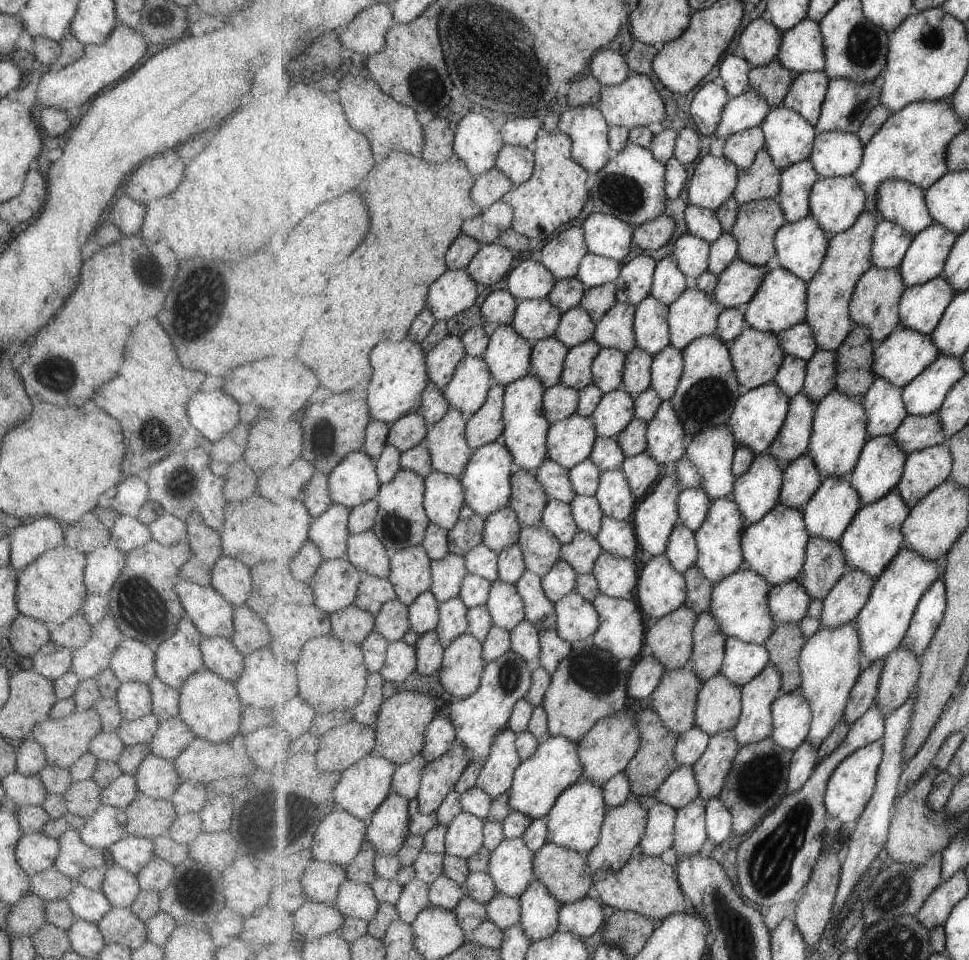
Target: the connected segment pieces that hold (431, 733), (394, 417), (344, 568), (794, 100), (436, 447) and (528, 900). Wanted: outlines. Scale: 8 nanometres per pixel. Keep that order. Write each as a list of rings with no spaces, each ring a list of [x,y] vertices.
[[[438,714],[433,723],[429,724],[422,755],[428,762],[435,761],[445,756],[456,744],[456,726],[452,724],[450,718]]]
[[[427,308],[417,316],[409,332],[407,339],[402,341],[389,340],[373,348],[374,375],[368,387],[368,405],[372,418],[376,421],[383,421],[390,425],[396,423],[402,416],[420,410],[425,389],[429,386],[430,376],[428,369],[428,356],[422,347],[422,342],[429,336],[437,318]]]
[[[346,558],[335,560],[324,560],[317,568],[317,573],[311,584],[316,594],[316,606],[325,613],[335,613],[348,608],[356,603],[360,595],[360,585],[364,574],[357,570],[350,560]]]
[[[825,71],[797,75],[784,105],[796,110],[809,124],[817,127],[825,96],[828,95],[830,80]]]
[[[451,406],[443,420],[440,420],[437,424],[428,425],[428,433],[422,444],[426,445],[429,452],[432,453],[432,465],[435,471],[444,472],[460,479],[464,475],[475,451],[466,439],[468,421],[463,412]]]
[[[536,881],[519,898],[521,926],[532,943],[550,938],[560,929],[561,902],[543,882]]]

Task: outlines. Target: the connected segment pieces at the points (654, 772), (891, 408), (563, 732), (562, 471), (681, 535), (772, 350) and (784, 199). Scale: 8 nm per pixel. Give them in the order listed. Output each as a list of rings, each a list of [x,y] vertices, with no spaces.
[[[641,709],[637,711],[635,722],[639,728],[640,748],[637,756],[629,762],[629,767],[625,770],[629,776],[629,782],[632,785],[632,792],[637,796],[653,796],[657,792],[657,788],[669,779],[680,766],[677,764],[676,747],[679,736],[669,732],[661,722],[661,716],[657,716],[657,712],[650,709]]]
[[[878,378],[861,398],[868,413],[869,438],[895,433],[909,415],[903,389],[895,388],[889,380]]]
[[[587,646],[582,653],[573,651],[562,664],[559,664],[559,668],[555,670],[555,673],[552,675],[551,687],[547,690],[547,694],[545,694],[543,706],[549,720],[550,736],[565,736],[565,738],[579,743],[601,720],[624,711],[629,698],[629,674],[630,669],[627,671],[619,670],[619,660],[615,660],[615,656],[611,656],[605,650]]]
[[[549,458],[537,470],[537,478],[544,484],[551,499],[571,503],[578,495],[570,479],[570,470]]]
[[[679,523],[669,537],[666,556],[669,556],[673,568],[685,573],[697,563],[699,545],[696,531],[683,523]]]
[[[747,326],[729,345],[740,383],[748,390],[772,383],[787,356],[773,332],[759,332]]]
[[[805,160],[781,172],[781,192],[778,200],[784,208],[787,223],[809,217],[809,198],[813,186],[820,180],[811,160]]]

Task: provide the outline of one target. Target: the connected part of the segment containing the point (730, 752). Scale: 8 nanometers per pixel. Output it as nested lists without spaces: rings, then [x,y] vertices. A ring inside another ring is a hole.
[[[733,730],[721,732],[711,738],[707,751],[693,764],[699,796],[706,802],[716,799],[725,789],[725,780],[733,771],[733,762],[742,746]]]

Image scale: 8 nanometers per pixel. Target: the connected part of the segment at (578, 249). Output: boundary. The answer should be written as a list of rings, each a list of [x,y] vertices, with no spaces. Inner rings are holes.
[[[571,226],[559,232],[545,244],[541,253],[540,261],[553,272],[553,276],[558,279],[577,277],[581,260],[590,253],[585,229]]]

